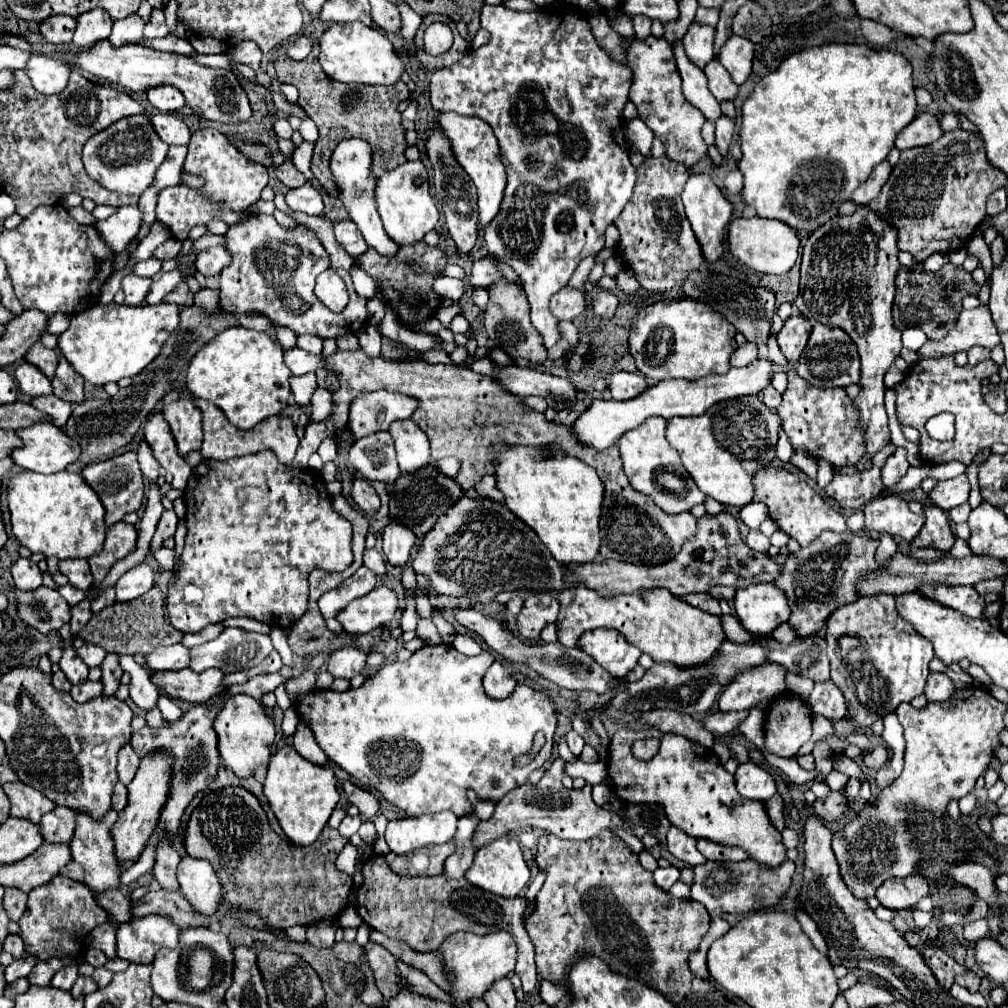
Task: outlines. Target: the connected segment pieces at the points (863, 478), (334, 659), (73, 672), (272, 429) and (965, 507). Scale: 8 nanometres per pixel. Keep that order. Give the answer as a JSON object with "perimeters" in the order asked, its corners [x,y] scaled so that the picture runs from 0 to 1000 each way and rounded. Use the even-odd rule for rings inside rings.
{"perimeters":[[[[880,440],[872,450],[864,454],[864,464],[852,468],[850,472],[834,472],[830,470],[826,474],[826,480],[818,484],[820,492],[826,494],[834,504],[846,504],[846,500],[862,498],[864,494],[872,492],[872,466],[876,464],[876,458],[882,454],[882,450],[888,448],[888,440]]],[[[338,643],[328,649],[324,665],[332,673],[348,675],[350,671],[354,671],[362,663],[362,655],[364,655],[362,647],[358,647],[354,643]]],[[[64,641],[64,645],[63,645],[63,653],[61,653],[59,661],[61,661],[61,665],[63,665],[64,671],[66,671],[66,675],[68,675],[72,681],[76,681],[76,679],[80,679],[80,677],[86,675],[88,663],[76,653],[72,641]]],[[[193,397],[193,403],[201,409],[201,444],[199,450],[201,454],[211,454],[211,456],[229,456],[235,452],[245,452],[245,450],[253,450],[259,444],[263,446],[273,446],[277,458],[287,460],[293,454],[295,448],[295,429],[293,429],[293,421],[289,415],[285,413],[273,413],[273,415],[265,415],[263,419],[259,419],[257,423],[253,423],[253,427],[233,427],[233,423],[229,423],[229,419],[225,419],[225,415],[221,415],[221,409],[215,403],[209,403],[209,399],[205,397]]],[[[958,498],[951,502],[951,504],[945,504],[945,506],[941,508],[941,514],[943,514],[947,519],[959,518],[959,514],[961,514],[963,506],[963,502]]]]}

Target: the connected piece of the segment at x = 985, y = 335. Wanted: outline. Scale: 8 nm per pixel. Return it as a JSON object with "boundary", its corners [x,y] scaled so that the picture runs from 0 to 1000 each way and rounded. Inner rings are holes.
{"boundary":[[[971,304],[967,308],[953,308],[947,325],[939,331],[939,335],[932,339],[920,339],[916,345],[910,347],[912,355],[934,355],[936,351],[949,351],[959,349],[965,343],[975,343],[985,347],[991,343],[991,331],[983,317],[983,310],[979,304]]]}

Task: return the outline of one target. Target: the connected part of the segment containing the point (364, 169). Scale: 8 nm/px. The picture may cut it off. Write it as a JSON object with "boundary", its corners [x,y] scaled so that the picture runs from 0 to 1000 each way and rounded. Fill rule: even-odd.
{"boundary":[[[346,137],[346,139],[336,141],[336,145],[332,147],[330,157],[328,157],[328,169],[338,187],[336,198],[342,202],[348,218],[354,222],[354,226],[360,232],[366,246],[372,246],[372,250],[378,254],[396,252],[398,244],[384,234],[384,230],[380,228],[378,216],[374,212],[374,206],[372,206],[372,192],[370,192],[372,177],[368,175],[368,147],[364,145],[364,141],[360,141],[356,137]]]}

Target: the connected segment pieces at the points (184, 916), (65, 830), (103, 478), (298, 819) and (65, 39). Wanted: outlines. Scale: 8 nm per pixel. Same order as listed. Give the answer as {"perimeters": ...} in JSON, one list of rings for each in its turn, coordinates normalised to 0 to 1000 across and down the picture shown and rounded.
{"perimeters":[[[[156,883],[146,885],[138,897],[132,897],[132,909],[148,909],[148,907],[162,907],[164,911],[170,911],[174,919],[182,921],[215,921],[219,911],[203,909],[193,903],[189,903],[189,897],[182,891],[182,887],[168,885],[168,883]]],[[[57,800],[41,812],[41,821],[47,835],[68,837],[74,823],[74,806],[66,800]]],[[[124,448],[120,452],[108,454],[104,458],[90,460],[90,462],[86,462],[86,466],[82,466],[82,474],[96,488],[96,492],[100,494],[100,498],[104,502],[104,522],[112,522],[124,510],[136,508],[140,504],[144,480],[142,480],[142,470],[138,466],[134,448]]],[[[281,740],[269,750],[267,766],[261,778],[261,788],[265,790],[265,796],[273,806],[279,823],[295,839],[307,839],[314,833],[336,796],[330,766],[326,762],[313,760],[307,754],[299,752],[291,740]]],[[[51,16],[39,26],[43,38],[51,44],[68,44],[74,32],[74,18]]]]}

